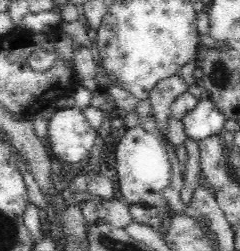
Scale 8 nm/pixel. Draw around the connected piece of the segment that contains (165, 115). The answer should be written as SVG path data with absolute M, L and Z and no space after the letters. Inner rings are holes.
M180 74L162 79L150 91L149 101L153 107L152 113L165 140L168 140L166 134L168 133L167 127L171 105L175 98L181 93L185 93L185 91L187 91L187 81Z

